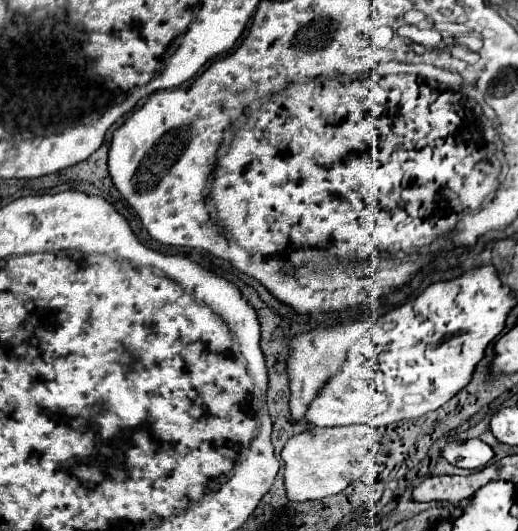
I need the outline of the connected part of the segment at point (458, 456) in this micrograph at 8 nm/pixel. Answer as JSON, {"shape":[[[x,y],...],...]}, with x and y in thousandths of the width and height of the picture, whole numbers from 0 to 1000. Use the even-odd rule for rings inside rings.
{"shape":[[[905,827],[902,834],[867,834],[859,838],[851,853],[871,876],[882,876],[890,883],[925,883],[936,879],[956,849],[929,827]]]}

